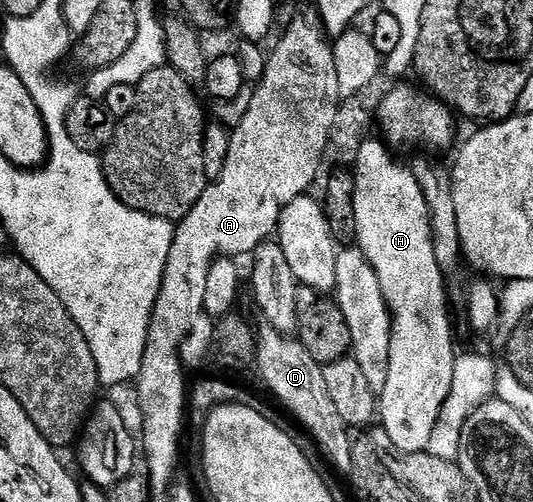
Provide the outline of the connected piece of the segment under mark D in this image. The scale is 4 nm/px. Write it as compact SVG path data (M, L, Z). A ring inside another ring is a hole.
M263 325L258 338L256 362L258 370L266 381L266 386L314 433L318 446L330 457L336 469L349 472L352 468L352 448L350 447L351 431L346 421L336 412L332 396L328 396L328 384L324 384L324 367L322 363L304 348L297 337L276 332L276 328Z

